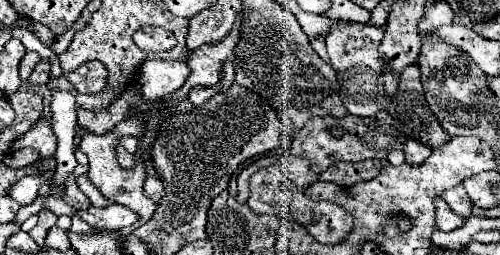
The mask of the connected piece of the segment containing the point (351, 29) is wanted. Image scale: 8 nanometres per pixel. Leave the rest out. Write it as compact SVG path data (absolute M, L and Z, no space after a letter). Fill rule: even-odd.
M335 22L331 34L327 36L329 64L339 76L341 100L345 108L355 116L375 116L379 110L385 110L399 84L399 80L393 78L393 72L379 62L377 48L381 36L383 30L377 26L353 24L353 22Z

